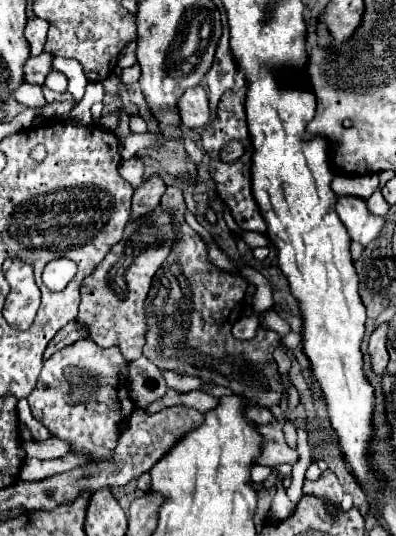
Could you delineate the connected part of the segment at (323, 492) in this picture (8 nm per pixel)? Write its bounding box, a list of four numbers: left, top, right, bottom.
[304,470,344,506]

